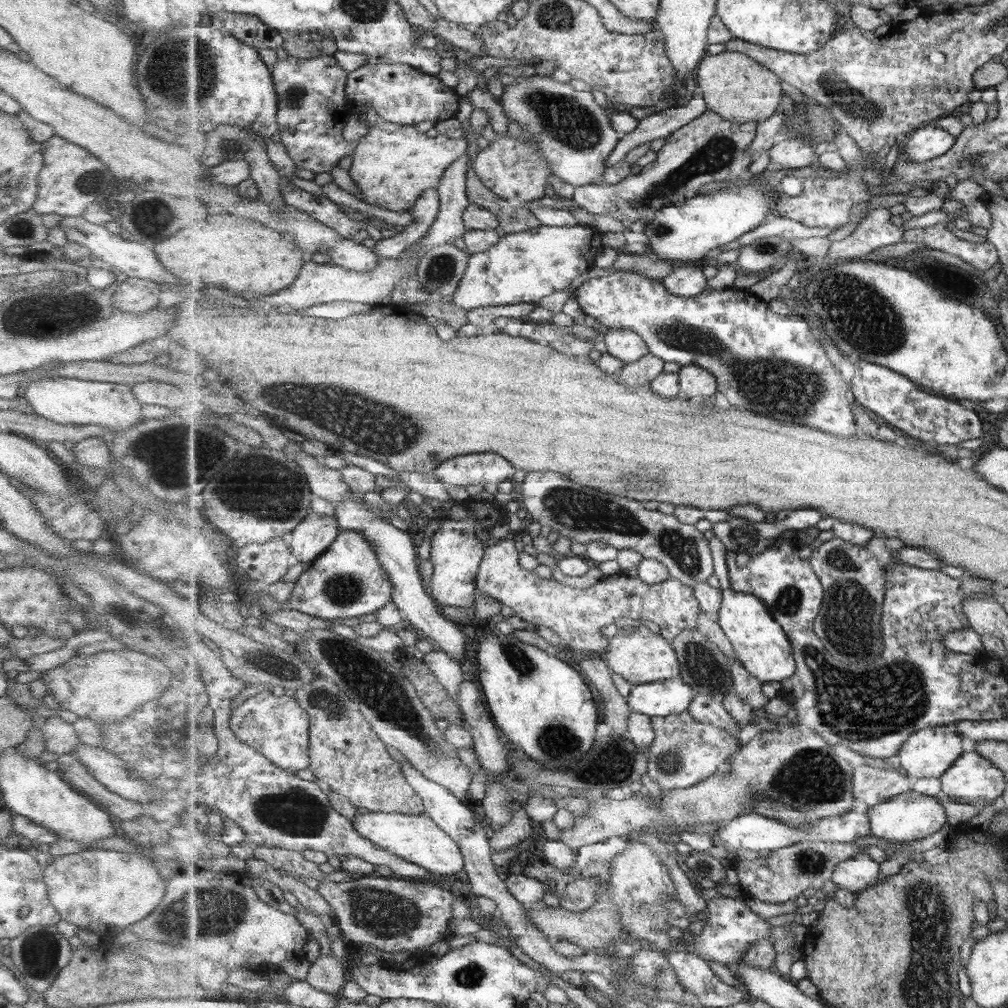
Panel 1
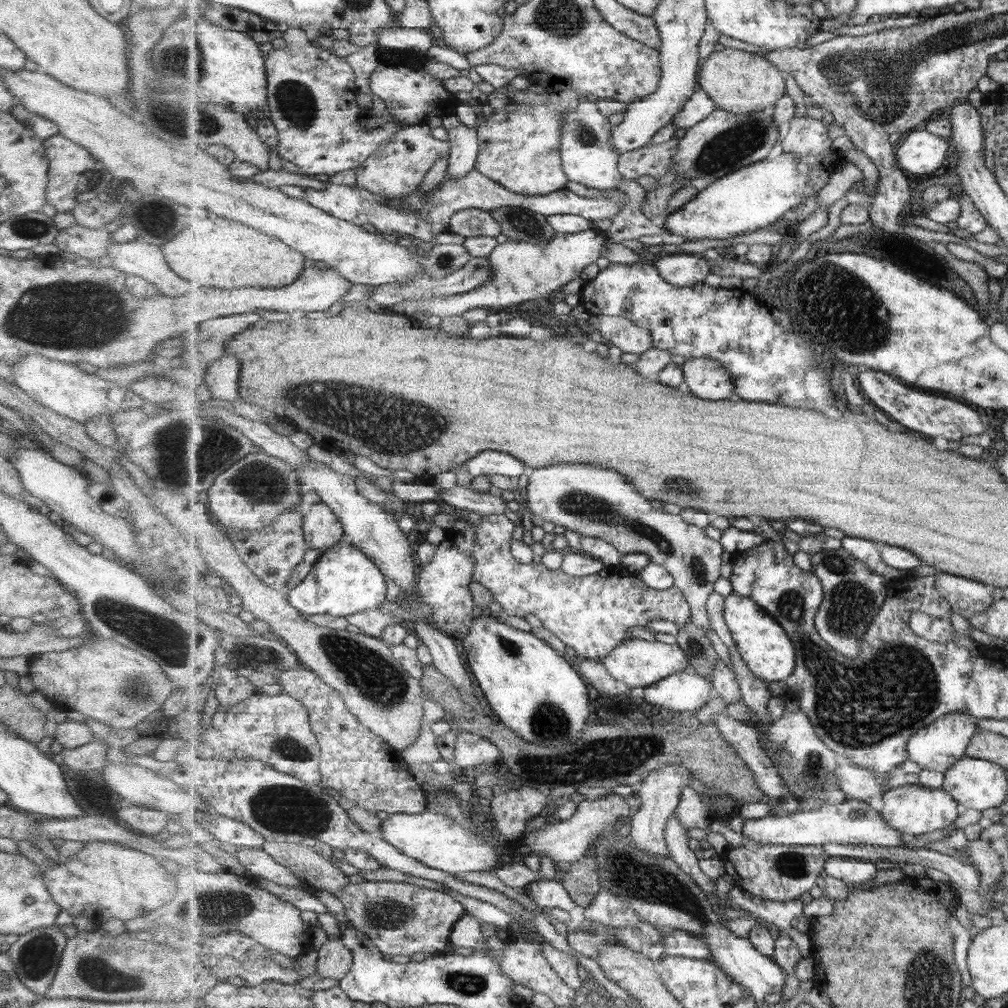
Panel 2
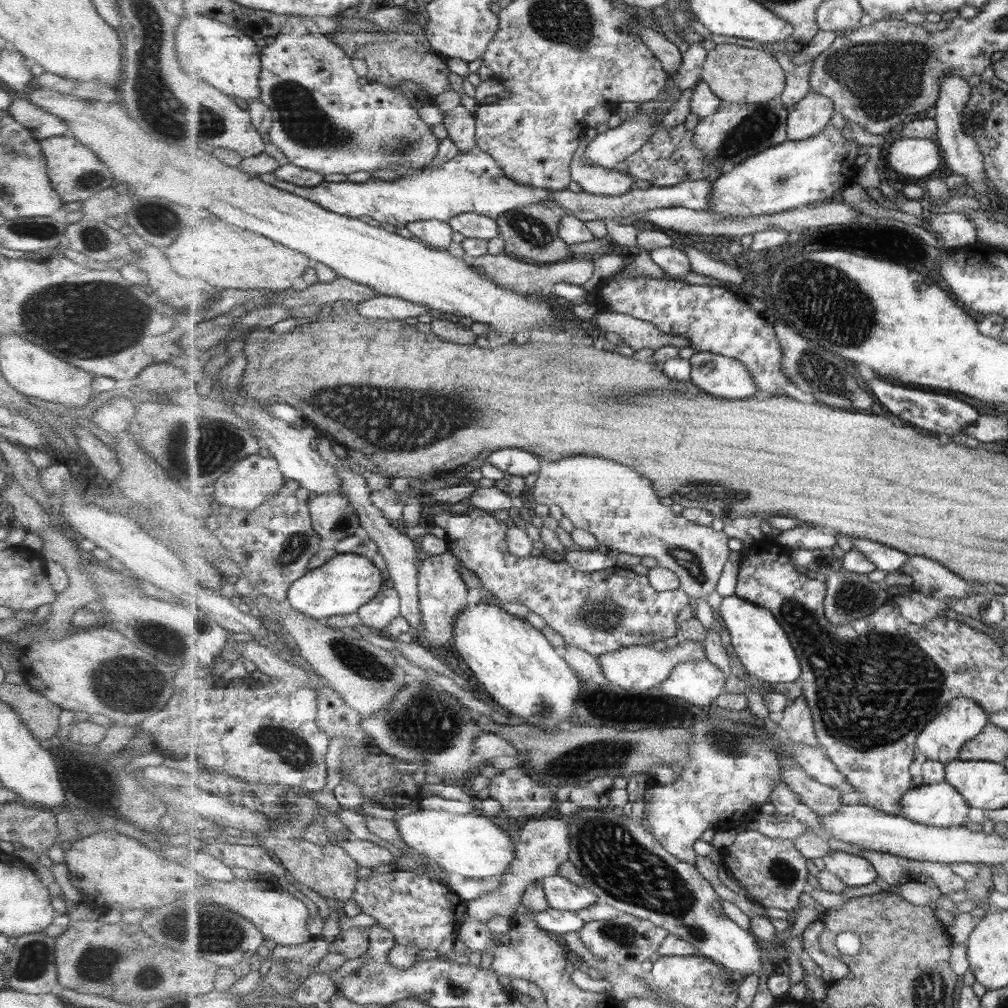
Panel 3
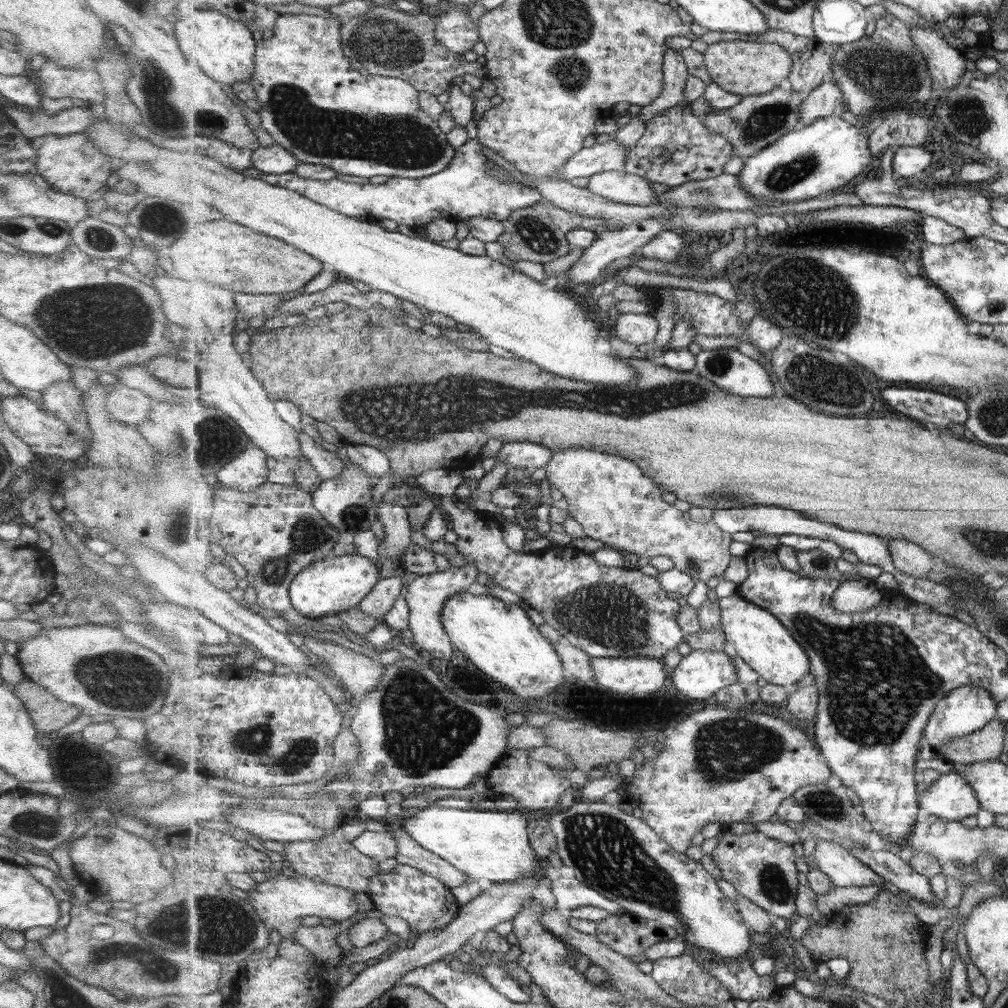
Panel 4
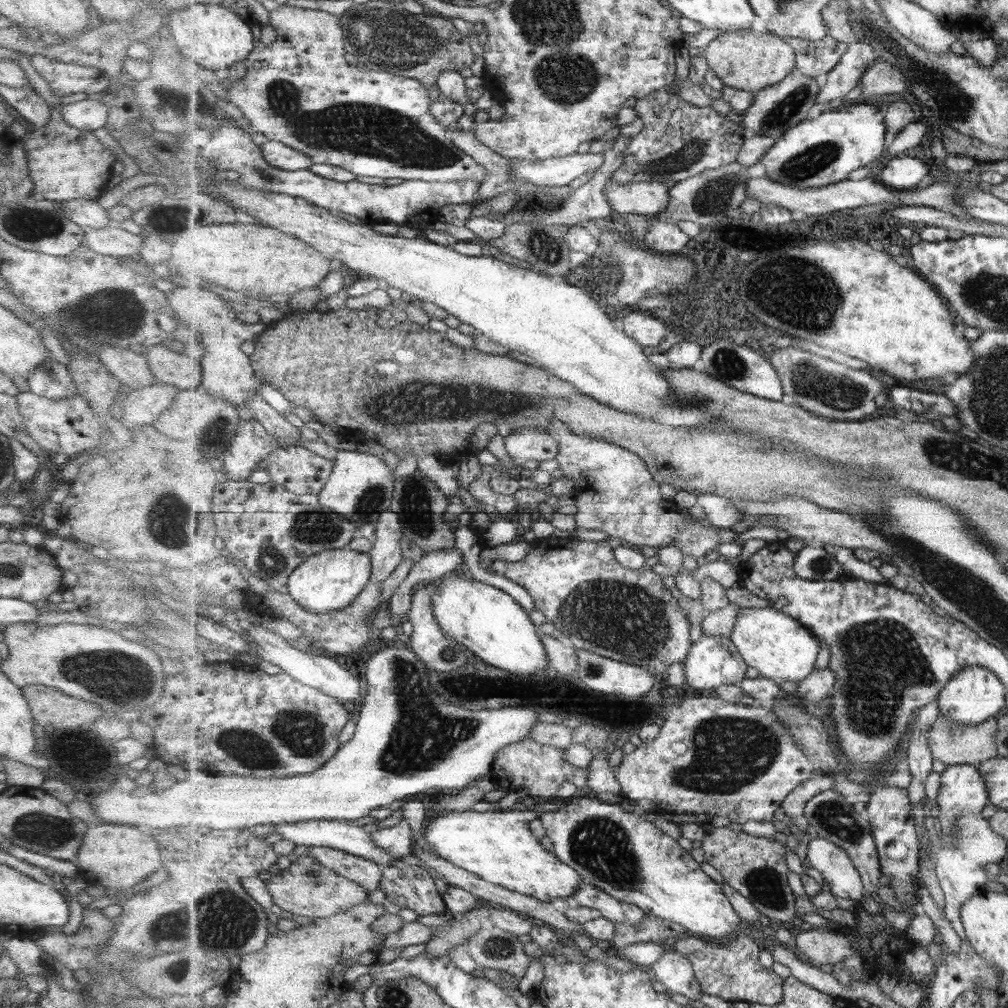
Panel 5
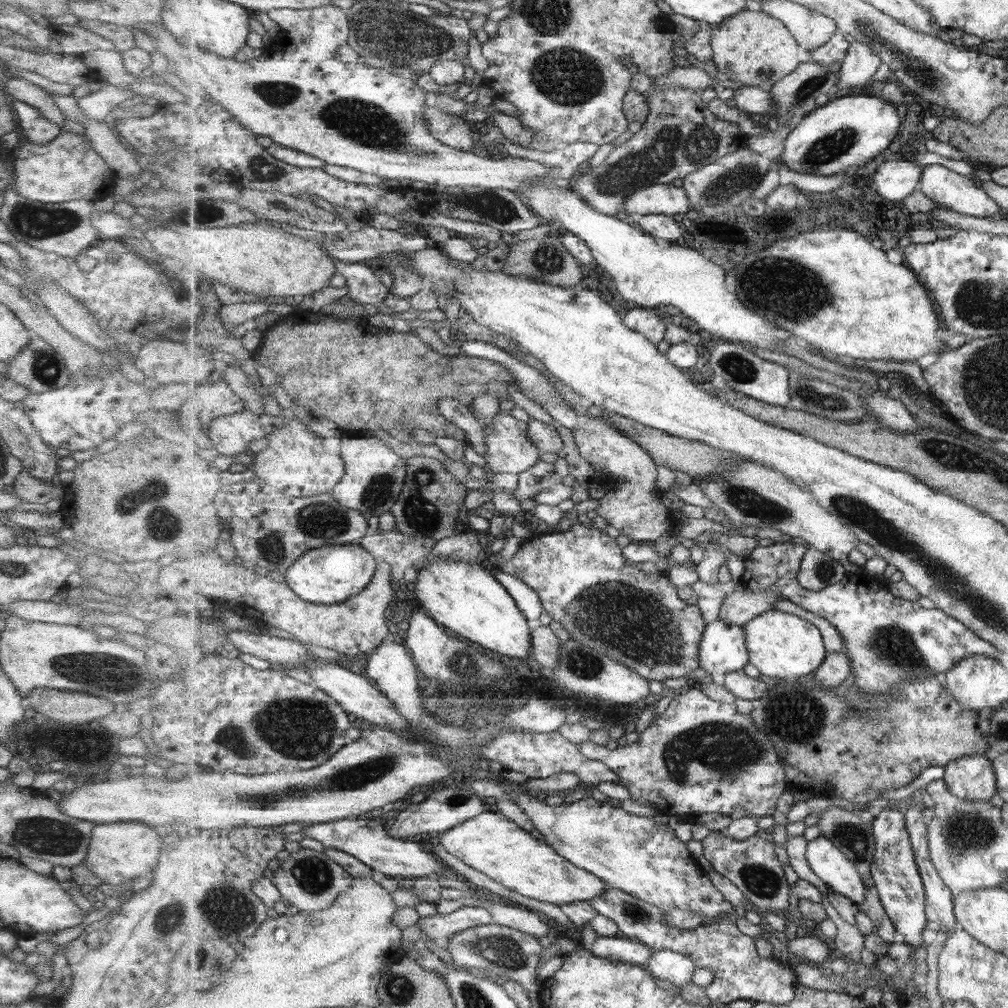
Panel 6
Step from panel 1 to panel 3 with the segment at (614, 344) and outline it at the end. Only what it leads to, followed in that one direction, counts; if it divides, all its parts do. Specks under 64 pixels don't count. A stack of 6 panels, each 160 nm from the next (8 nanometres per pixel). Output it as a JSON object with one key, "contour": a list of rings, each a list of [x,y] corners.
{"contour":[[[600,311],[595,321],[601,332],[615,332],[622,338],[623,343],[634,351],[641,349],[656,351],[669,346],[682,349],[691,345],[689,339],[665,334],[652,323],[633,316]]]}

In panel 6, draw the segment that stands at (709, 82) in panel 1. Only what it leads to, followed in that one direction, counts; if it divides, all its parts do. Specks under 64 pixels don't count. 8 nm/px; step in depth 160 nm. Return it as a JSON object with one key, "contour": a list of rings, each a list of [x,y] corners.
{"contour":[[[762,9],[760,11],[744,10],[715,27],[717,31],[712,36],[713,61],[717,70],[724,73],[726,79],[738,82],[743,87],[759,87],[770,92],[777,82],[785,79],[800,67],[799,49],[801,45],[785,23],[769,16]]]}

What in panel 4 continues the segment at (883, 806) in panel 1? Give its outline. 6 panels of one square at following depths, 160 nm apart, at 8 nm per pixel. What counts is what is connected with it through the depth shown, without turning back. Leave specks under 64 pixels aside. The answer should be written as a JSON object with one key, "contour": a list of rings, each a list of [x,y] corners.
{"contour":[[[955,770],[942,775],[933,786],[921,787],[919,801],[920,808],[945,821],[976,817],[982,809],[969,781]]]}

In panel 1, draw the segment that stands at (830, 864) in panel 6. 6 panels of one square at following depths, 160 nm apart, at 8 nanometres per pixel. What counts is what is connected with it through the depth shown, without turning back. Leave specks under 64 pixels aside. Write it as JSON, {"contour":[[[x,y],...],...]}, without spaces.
{"contour":[[[863,851],[859,856],[838,864],[834,869],[832,882],[841,889],[859,894],[878,883],[879,866],[881,866],[879,862],[875,862],[868,853]]]}

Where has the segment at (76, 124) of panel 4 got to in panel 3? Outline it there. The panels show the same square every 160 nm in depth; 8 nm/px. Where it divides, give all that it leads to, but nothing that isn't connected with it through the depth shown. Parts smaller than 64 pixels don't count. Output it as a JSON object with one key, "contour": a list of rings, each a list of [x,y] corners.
{"contour":[[[13,97],[5,111],[23,128],[29,129],[33,140],[36,141],[61,136],[66,131],[62,120],[37,108],[22,97]]]}

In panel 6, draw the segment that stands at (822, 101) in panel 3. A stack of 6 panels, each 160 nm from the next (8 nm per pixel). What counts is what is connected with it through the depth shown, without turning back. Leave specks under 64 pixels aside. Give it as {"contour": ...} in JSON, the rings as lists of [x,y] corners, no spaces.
{"contour":[[[859,41],[850,42],[847,56],[842,60],[837,88],[846,93],[869,84],[881,62],[882,58],[870,46]]]}

